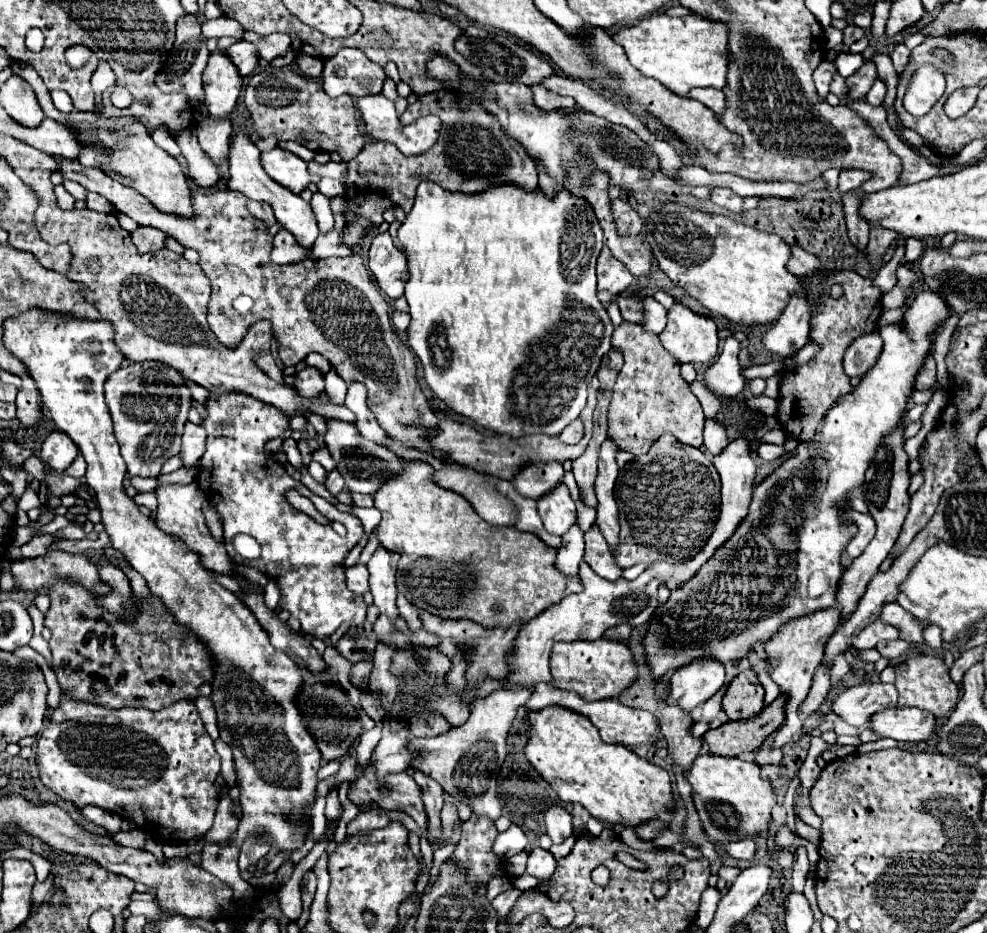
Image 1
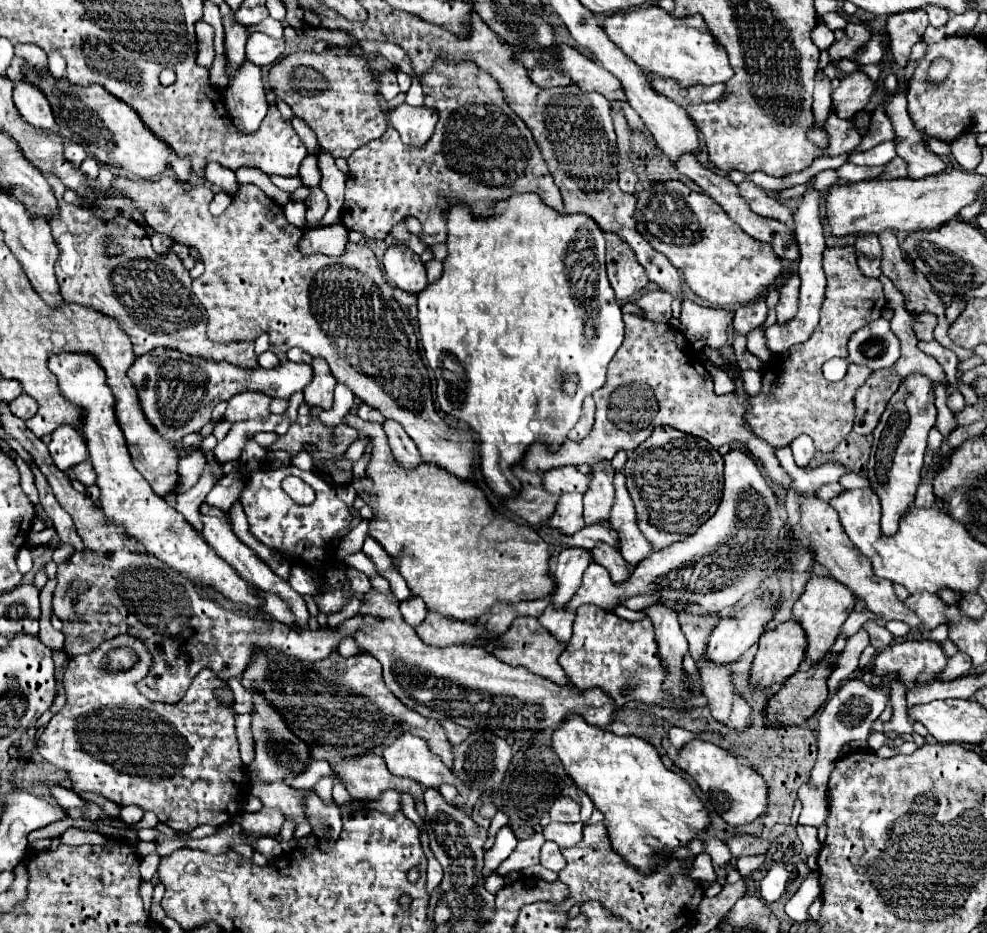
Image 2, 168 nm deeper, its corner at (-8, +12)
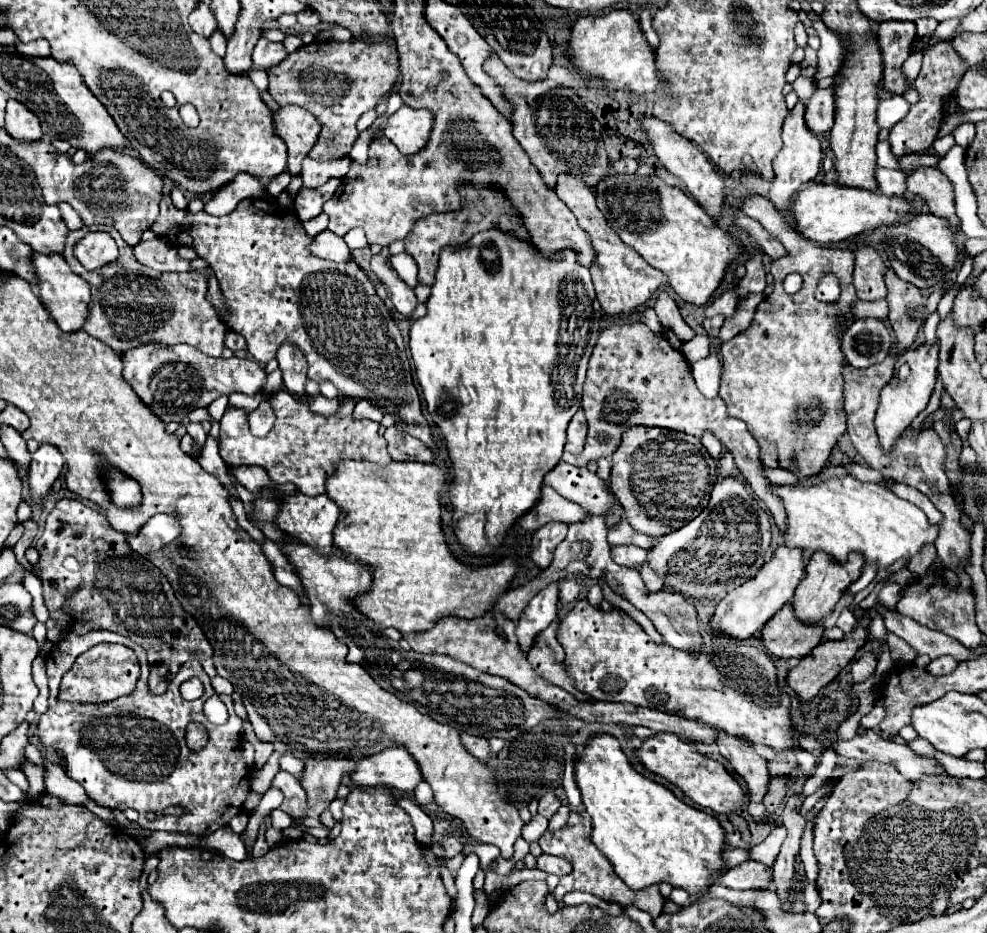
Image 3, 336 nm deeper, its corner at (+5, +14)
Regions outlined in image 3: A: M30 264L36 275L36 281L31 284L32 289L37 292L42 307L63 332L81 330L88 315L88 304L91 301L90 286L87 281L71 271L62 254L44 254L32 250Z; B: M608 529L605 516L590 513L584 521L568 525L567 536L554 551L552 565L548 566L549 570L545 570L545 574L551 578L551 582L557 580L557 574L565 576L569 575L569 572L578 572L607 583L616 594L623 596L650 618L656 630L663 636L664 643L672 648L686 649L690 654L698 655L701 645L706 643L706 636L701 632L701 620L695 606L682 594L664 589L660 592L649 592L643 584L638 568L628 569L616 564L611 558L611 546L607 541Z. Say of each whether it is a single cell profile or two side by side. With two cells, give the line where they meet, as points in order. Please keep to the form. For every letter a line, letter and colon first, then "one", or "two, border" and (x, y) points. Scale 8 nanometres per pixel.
A: one
B: one

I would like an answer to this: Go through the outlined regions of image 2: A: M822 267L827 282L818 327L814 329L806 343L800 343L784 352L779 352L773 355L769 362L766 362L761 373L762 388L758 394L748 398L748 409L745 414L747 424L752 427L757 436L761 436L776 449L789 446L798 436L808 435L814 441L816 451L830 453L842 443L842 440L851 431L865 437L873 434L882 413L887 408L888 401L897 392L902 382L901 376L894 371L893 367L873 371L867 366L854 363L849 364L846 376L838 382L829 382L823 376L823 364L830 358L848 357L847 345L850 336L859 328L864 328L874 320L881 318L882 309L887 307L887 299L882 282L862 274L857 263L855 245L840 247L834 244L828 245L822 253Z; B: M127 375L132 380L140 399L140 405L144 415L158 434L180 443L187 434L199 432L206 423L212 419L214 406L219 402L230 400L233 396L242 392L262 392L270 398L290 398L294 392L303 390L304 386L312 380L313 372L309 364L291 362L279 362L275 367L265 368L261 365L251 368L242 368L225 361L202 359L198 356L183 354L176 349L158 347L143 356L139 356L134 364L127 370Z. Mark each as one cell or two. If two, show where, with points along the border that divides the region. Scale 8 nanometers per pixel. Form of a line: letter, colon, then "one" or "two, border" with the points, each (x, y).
A: two, border (872, 370), (865, 379), (865, 382), (853, 394), (853, 430)
B: one

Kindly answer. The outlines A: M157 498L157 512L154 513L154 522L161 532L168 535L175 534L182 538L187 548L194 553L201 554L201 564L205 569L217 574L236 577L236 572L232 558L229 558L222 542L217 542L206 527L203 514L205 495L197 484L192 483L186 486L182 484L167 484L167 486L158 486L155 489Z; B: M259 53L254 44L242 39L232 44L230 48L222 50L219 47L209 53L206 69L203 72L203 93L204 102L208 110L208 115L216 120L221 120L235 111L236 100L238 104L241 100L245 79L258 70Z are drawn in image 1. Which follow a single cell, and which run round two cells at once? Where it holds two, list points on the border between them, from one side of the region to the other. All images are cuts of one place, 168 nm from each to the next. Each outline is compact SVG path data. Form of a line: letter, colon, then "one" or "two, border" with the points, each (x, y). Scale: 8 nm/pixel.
A: one
B: two, border (226, 50), (227, 57), (244, 79)

